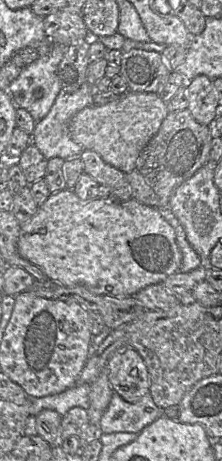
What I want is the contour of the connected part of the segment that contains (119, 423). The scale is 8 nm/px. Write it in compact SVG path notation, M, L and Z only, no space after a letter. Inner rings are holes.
M114 391L100 419L99 427L103 434L118 432L139 434L146 426L160 417L162 410L156 406L150 393L143 396L137 403L131 404L124 401Z

